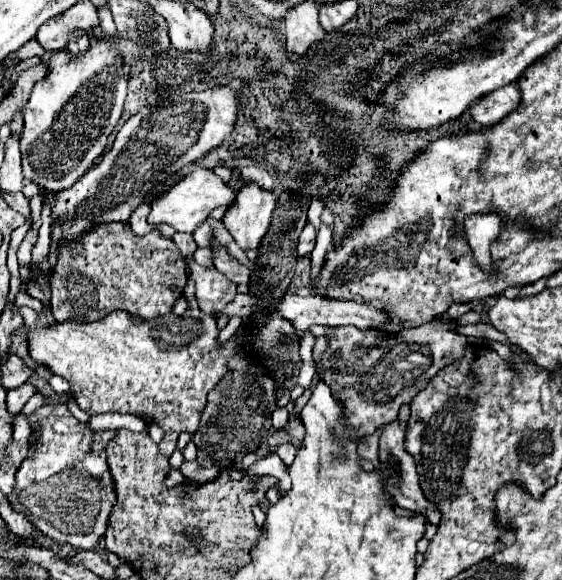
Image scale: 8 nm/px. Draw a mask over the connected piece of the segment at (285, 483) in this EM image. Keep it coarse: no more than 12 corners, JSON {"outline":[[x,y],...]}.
{"outline":[[276,453],[246,467],[246,475],[272,475],[276,487],[291,489],[291,478]]}

